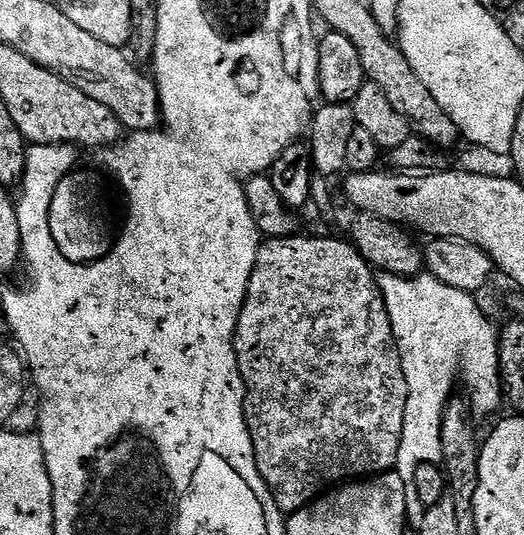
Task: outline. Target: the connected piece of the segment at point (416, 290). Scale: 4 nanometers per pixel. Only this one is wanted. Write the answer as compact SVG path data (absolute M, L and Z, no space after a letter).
M379 272L377 279L379 281L379 289L383 295L385 306L389 310L389 322L393 326L393 338L395 345L399 351L399 357L403 363L405 370L405 382L409 386L409 398L405 402L405 426L401 430L401 450L400 457L407 458L407 456L419 456L420 461L423 462L439 462L443 459L443 439L441 438L441 430L443 429L443 415L447 409L449 401L452 399L453 393L451 391L455 388L455 383L458 382L459 376L463 379L463 384L467 387L466 395L469 397L469 408L476 417L487 416L490 412L495 412L499 408L499 403L504 403L505 397L503 395L503 378L499 374L499 337L501 335L500 329L495 328L495 324L486 316L485 313L479 309L479 304L472 293L465 290L453 290L453 286L445 286L445 282L441 282L437 278L433 278L430 274L420 274L418 276L394 276L388 272Z

